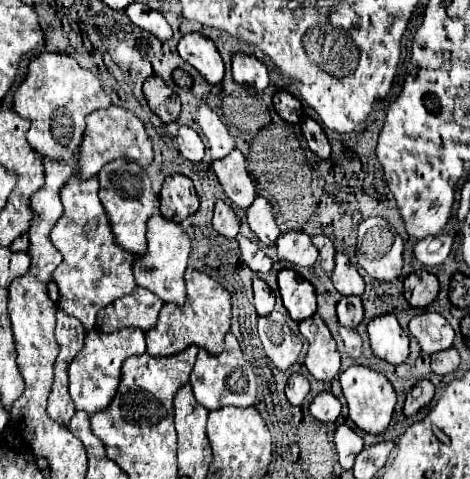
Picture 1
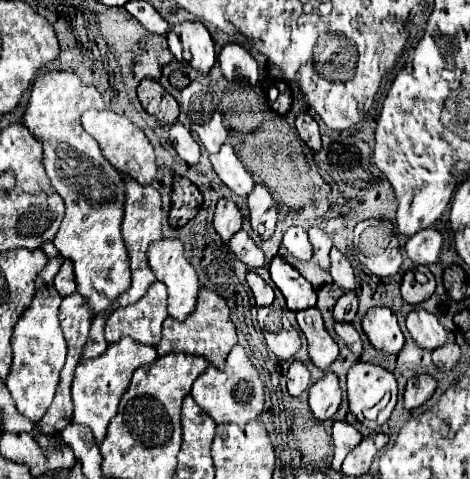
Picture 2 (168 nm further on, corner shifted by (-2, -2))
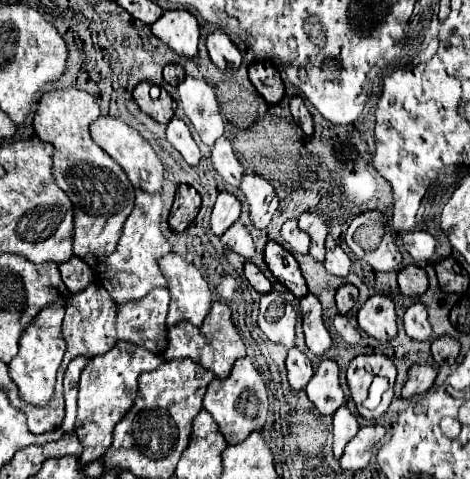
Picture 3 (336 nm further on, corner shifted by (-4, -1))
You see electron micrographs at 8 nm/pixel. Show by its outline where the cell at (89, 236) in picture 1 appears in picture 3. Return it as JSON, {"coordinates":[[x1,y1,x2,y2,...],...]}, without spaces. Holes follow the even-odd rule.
{"coordinates":[[69,87,43,93,33,117,37,137,55,147,53,177,75,207,73,249,81,259,87,259,87,253,93,253,93,259,87,259,89,265,99,265,99,261,105,261,105,257,115,251,123,223,131,215,135,203,135,189,125,171,95,145,89,135,89,125,99,115,99,105,93,95]]}

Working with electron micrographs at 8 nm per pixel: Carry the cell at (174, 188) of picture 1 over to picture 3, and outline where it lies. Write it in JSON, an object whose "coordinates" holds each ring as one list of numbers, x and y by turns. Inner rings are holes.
{"coordinates":[[179,185,175,203,173,203,171,215,169,215,169,227,173,231,185,231,197,217,199,205,201,205,199,193,189,185]]}

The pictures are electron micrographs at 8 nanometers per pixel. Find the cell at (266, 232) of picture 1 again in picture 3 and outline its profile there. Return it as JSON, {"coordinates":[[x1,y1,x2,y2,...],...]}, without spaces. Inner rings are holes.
{"coordinates":[[245,173,239,185,241,193,245,195,251,207,251,221,257,229,265,229,271,223,273,213,277,211,277,193,275,189,263,179,253,173]]}

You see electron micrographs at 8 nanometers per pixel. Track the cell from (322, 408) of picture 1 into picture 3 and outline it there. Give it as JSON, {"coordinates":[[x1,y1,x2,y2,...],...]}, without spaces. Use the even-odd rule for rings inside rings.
{"coordinates":[[323,359,305,387,307,397,323,415,333,415,345,403,345,395,343,389,339,387,337,373,337,363,331,359]]}

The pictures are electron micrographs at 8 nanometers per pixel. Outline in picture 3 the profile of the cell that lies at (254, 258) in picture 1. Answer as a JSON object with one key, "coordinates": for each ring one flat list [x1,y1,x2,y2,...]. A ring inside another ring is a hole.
{"coordinates":[[235,221,223,235,221,235,221,245,225,249,231,249,235,253,239,253,245,259,251,259,255,255,255,243,249,235,249,231,245,229,245,225,241,221]]}

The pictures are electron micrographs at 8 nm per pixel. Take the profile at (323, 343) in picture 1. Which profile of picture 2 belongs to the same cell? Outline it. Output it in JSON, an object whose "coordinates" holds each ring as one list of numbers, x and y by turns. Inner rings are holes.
{"coordinates":[[317,308,301,310,297,314,297,322,299,322,299,328,309,342,311,362,321,370,329,370,329,366,339,356,339,348,337,348,335,340,329,336,329,332,325,330,321,312]]}

